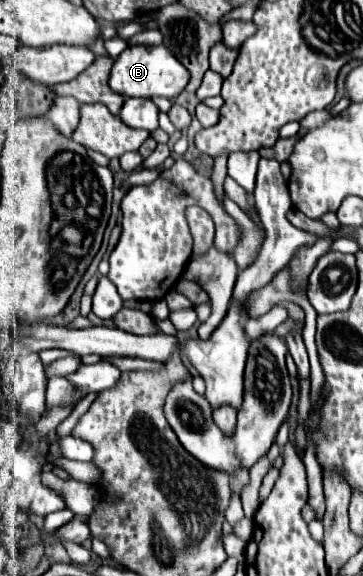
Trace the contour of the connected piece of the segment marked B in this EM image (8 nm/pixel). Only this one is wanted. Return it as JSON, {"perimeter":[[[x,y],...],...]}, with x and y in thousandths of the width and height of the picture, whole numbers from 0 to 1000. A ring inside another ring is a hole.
{"perimeter":[[[353,80],[314,108],[303,128],[303,153],[336,167],[452,167],[474,174],[512,153],[518,139],[523,128],[457,80]]]}

